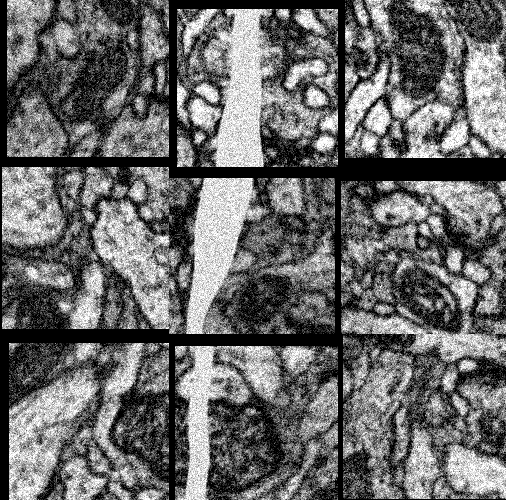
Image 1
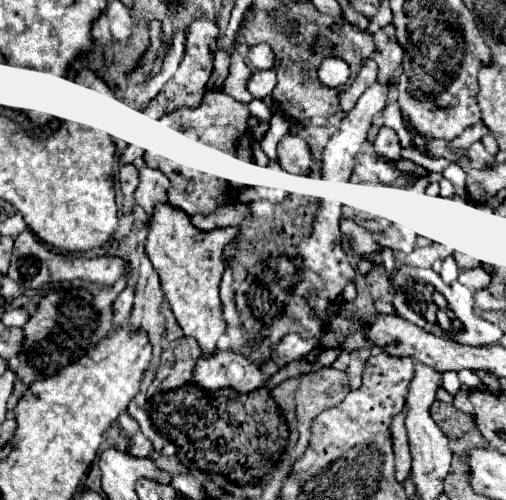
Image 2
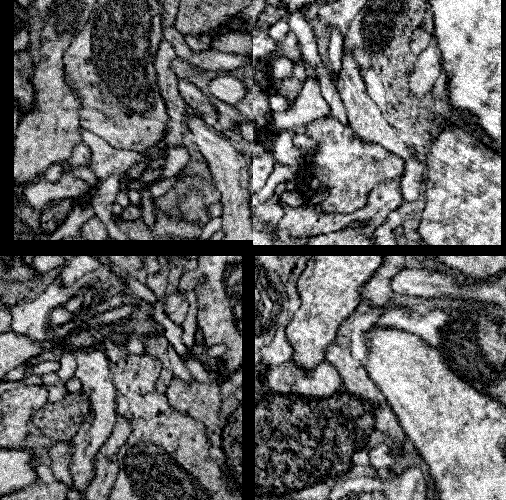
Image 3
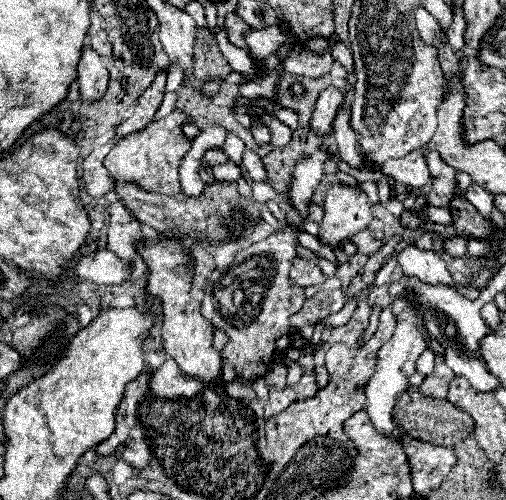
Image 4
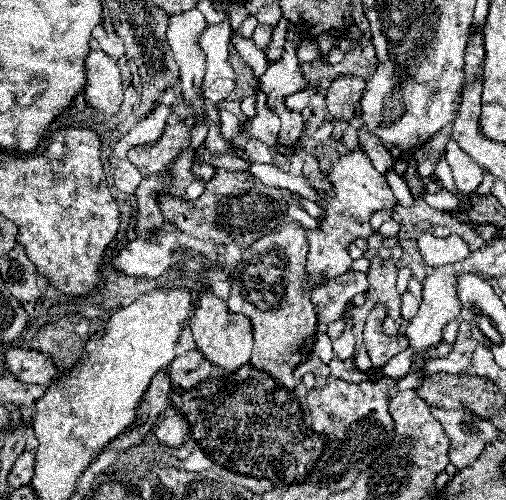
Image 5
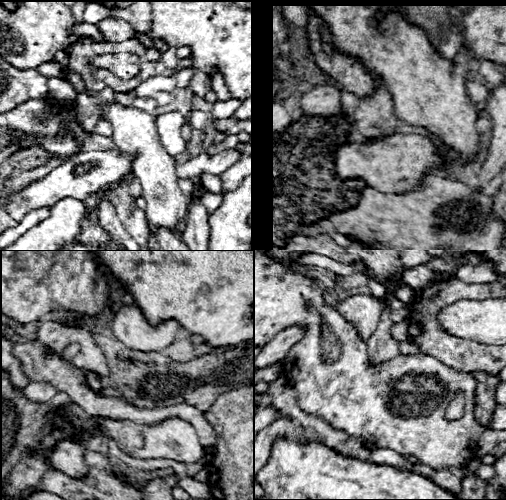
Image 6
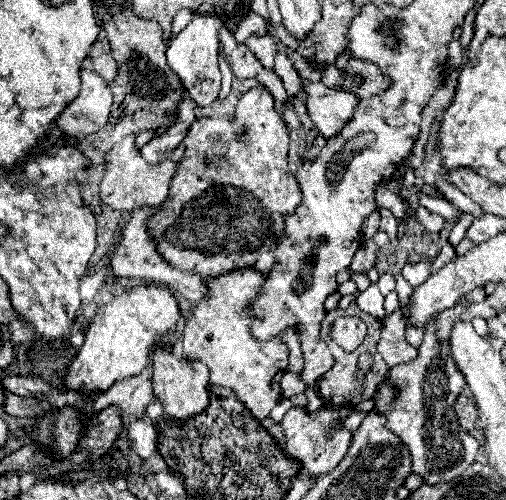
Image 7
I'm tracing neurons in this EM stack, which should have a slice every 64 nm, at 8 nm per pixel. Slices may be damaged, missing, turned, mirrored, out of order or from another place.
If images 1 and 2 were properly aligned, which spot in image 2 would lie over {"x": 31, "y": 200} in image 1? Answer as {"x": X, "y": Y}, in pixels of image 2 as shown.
{"x": 81, "y": 195}

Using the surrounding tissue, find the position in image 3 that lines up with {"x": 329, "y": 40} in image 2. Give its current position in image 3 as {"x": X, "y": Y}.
{"x": 228, "y": 54}

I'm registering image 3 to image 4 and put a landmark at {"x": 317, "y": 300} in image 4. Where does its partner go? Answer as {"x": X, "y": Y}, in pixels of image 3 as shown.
{"x": 184, "y": 309}

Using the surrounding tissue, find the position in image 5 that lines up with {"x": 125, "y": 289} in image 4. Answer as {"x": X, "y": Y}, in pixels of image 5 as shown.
{"x": 149, "y": 286}

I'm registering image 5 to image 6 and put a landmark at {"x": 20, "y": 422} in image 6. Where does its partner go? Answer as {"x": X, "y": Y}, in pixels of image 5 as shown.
{"x": 231, "y": 182}

